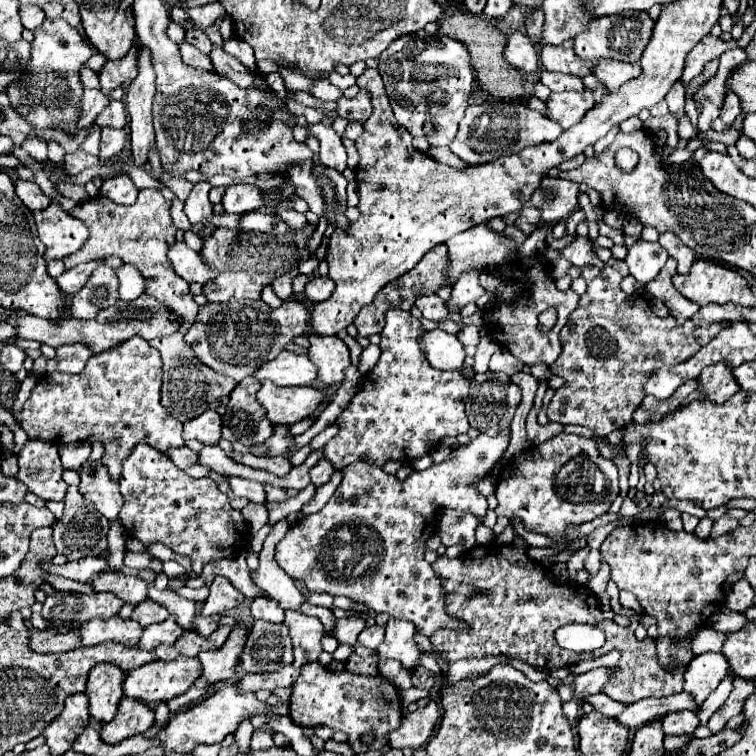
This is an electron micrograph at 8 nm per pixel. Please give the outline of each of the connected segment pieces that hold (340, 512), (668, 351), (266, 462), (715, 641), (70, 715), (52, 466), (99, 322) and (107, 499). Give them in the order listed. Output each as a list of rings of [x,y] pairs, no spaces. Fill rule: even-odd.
[[[503,429],[503,433],[497,437],[481,433],[469,445],[453,449],[451,459],[443,461],[441,465],[435,463],[425,471],[413,471],[407,481],[399,481],[395,475],[387,475],[383,469],[365,461],[351,463],[343,469],[343,481],[339,483],[329,503],[319,513],[303,517],[301,523],[293,525],[287,535],[277,543],[275,561],[291,579],[301,581],[309,591],[343,595],[357,603],[363,603],[375,613],[387,613],[395,619],[407,619],[427,637],[431,637],[431,633],[435,633],[439,627],[467,629],[463,621],[447,617],[441,581],[429,567],[429,563],[423,559],[423,553],[427,549],[427,539],[431,537],[431,533],[435,533],[437,513],[441,509],[457,509],[463,513],[471,513],[477,517],[479,523],[485,519],[487,499],[473,487],[473,483],[489,475],[493,465],[505,453],[507,445],[509,429]]]
[[[615,261],[611,267],[605,267],[599,277],[595,277],[593,281],[587,283],[587,291],[579,297],[579,307],[569,315],[567,325],[561,329],[559,341],[561,341],[563,351],[561,351],[561,355],[557,357],[557,361],[549,365],[549,369],[551,369],[551,373],[563,377],[563,379],[565,379],[565,385],[555,391],[555,395],[553,395],[553,399],[551,399],[549,407],[547,407],[547,419],[549,419],[549,421],[561,423],[561,425],[583,425],[583,427],[587,427],[587,429],[593,429],[597,435],[607,437],[611,431],[615,431],[615,429],[619,429],[619,427],[623,427],[623,425],[627,425],[627,423],[631,421],[631,413],[639,407],[639,401],[645,397],[645,395],[643,395],[643,393],[645,393],[645,391],[643,391],[643,385],[645,385],[645,381],[647,381],[647,377],[649,377],[651,373],[655,373],[655,371],[657,371],[659,367],[663,367],[663,365],[675,365],[675,363],[687,361],[687,359],[693,357],[701,347],[705,347],[705,345],[719,333],[721,327],[727,327],[727,325],[729,325],[729,323],[715,323],[715,325],[707,325],[707,327],[695,327],[693,321],[687,321],[687,323],[683,323],[683,325],[677,325],[675,317],[665,317],[665,319],[661,319],[661,317],[657,317],[657,315],[651,311],[651,305],[649,305],[649,301],[647,301],[643,295],[625,295],[625,293],[621,291],[621,279],[627,277],[627,275],[629,275],[629,269],[627,269],[627,263],[625,263],[625,261]]]
[[[233,451],[231,453],[231,458],[238,463],[243,463],[245,465],[251,465],[251,467],[257,467],[257,469],[265,469],[265,471],[271,471],[279,477],[285,477],[293,463],[289,457],[285,455],[279,455],[279,457],[253,457],[251,453],[242,454],[239,452]]]
[[[703,629],[699,635],[693,637],[693,649],[695,653],[705,653],[705,651],[721,651],[723,647],[723,641],[725,641],[725,633],[719,633],[719,631],[713,631],[713,629]]]
[[[77,693],[65,699],[63,713],[43,729],[43,737],[51,749],[51,755],[63,755],[71,749],[73,741],[89,725],[89,701],[85,693]]]
[[[27,441],[25,447],[17,453],[17,463],[17,479],[25,483],[31,493],[45,501],[63,501],[67,485],[61,479],[63,467],[55,443]]]
[[[141,295],[137,297],[135,301],[131,303],[125,303],[125,301],[117,301],[113,307],[105,309],[105,311],[99,311],[99,315],[95,319],[89,319],[89,321],[83,321],[83,319],[63,319],[59,321],[59,325],[51,323],[51,321],[43,321],[39,317],[31,317],[29,313],[11,313],[7,317],[7,321],[11,321],[17,329],[19,329],[19,337],[21,339],[35,339],[39,343],[45,343],[45,345],[51,345],[51,347],[61,347],[65,343],[83,343],[91,349],[91,353],[103,353],[103,351],[109,351],[117,345],[121,345],[123,341],[139,335],[147,341],[155,339],[155,337],[167,337],[171,333],[175,333],[181,325],[181,319],[169,309],[165,307],[163,303],[159,303],[155,297],[151,295]]]
[[[87,459],[79,469],[79,477],[79,489],[83,497],[87,497],[87,501],[91,501],[95,509],[99,509],[99,513],[107,519],[117,519],[119,509],[123,507],[123,495],[119,485],[111,481],[103,461]]]

